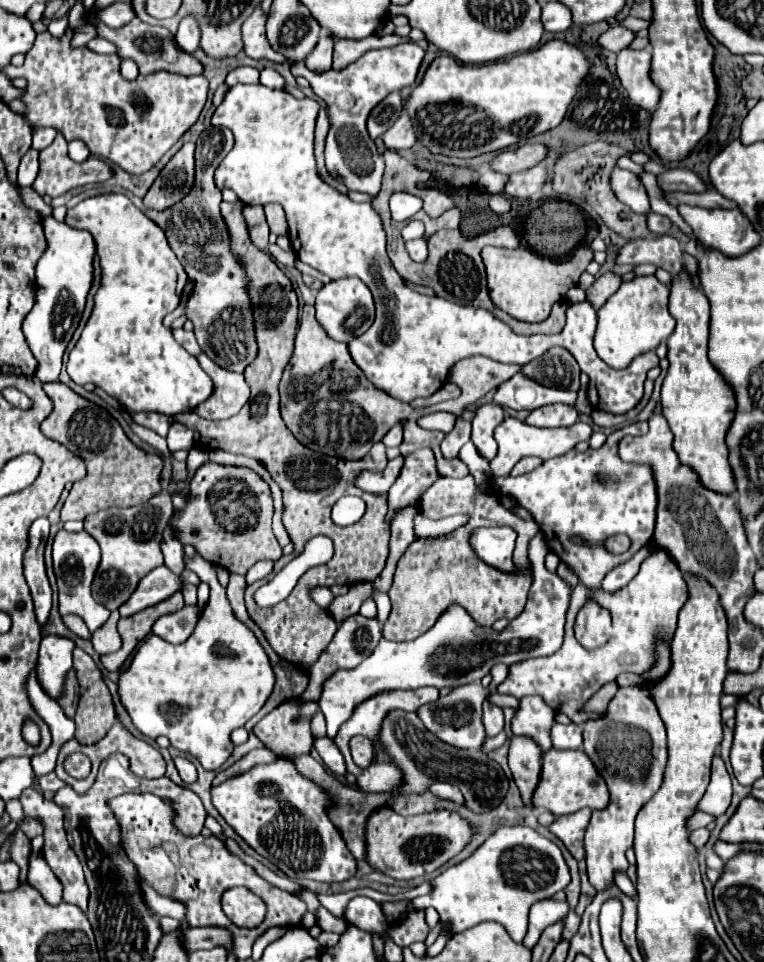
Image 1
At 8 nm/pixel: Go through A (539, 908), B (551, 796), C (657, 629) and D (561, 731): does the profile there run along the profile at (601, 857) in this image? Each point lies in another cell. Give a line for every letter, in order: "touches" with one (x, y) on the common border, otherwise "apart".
A: apart
B: touches (600, 776)
C: touches (591, 718)
D: touches (582, 736)

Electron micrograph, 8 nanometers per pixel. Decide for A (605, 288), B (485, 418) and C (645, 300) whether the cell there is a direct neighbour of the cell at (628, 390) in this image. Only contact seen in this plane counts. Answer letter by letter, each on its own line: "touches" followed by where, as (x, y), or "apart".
A: touches (591, 304)
B: apart
C: touches (602, 359)

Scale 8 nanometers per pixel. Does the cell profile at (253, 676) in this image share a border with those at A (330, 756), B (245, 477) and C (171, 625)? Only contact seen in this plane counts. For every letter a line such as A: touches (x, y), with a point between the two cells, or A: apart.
A: apart
B: touches (206, 559)
C: touches (182, 641)

